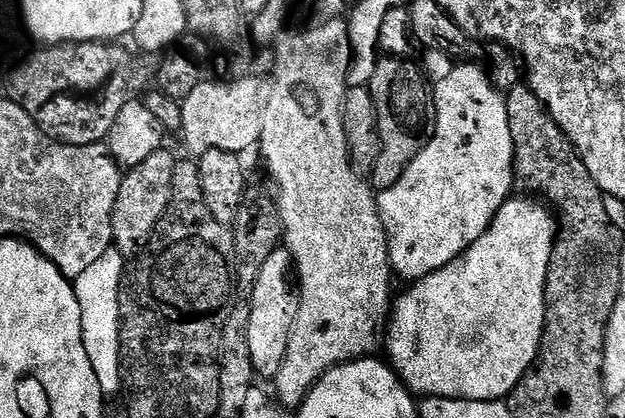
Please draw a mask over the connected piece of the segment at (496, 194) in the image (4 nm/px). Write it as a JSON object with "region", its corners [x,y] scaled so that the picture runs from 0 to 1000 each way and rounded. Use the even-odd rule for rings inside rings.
{"region":[[[747,148],[733,151],[730,156],[733,163],[722,165],[701,201],[696,201],[690,220],[690,246],[696,270],[691,325],[688,325],[674,364],[654,390],[646,416],[638,426],[638,435],[632,435],[632,445],[614,452],[603,469],[603,507],[610,514],[610,538],[616,543],[616,567],[622,581],[622,627],[627,648],[634,658],[637,651],[648,667],[648,675],[675,670],[683,656],[690,656],[696,646],[715,636],[715,627],[722,627],[731,612],[739,612],[781,550],[795,505],[805,495],[810,478],[816,476],[818,462],[822,457],[822,452],[819,455],[821,440],[824,450],[821,333],[818,330],[818,301],[811,292],[808,232],[800,218],[790,211],[787,196],[782,194],[781,170],[770,153],[768,163],[763,153],[744,151]]]}

